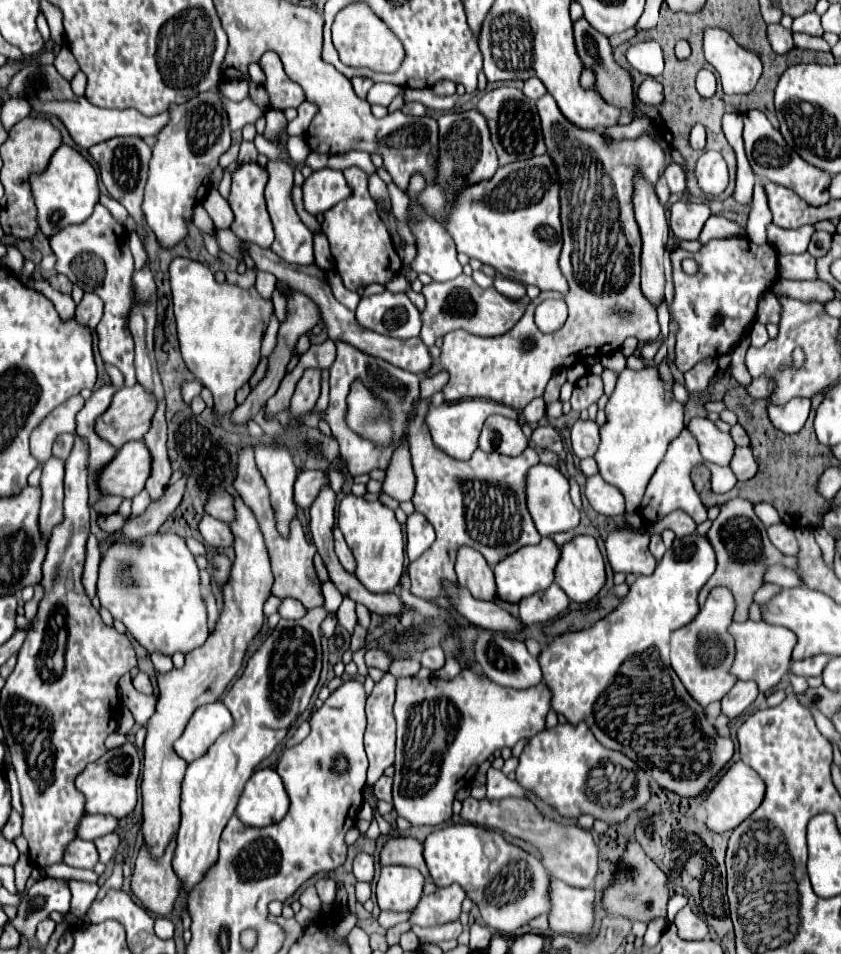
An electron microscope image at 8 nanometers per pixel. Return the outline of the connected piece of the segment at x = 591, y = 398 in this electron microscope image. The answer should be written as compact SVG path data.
M586 374L574 386L574 394L570 398L572 410L576 410L576 412L588 410L588 406L596 404L602 394L604 394L604 390L602 390L602 378L596 376L596 374Z

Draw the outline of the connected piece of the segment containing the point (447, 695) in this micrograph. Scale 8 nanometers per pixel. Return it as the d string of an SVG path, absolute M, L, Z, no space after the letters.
M464 668L454 680L440 680L440 678L428 678L428 680L418 680L418 678L402 678L398 680L398 688L396 688L396 704L394 704L394 718L398 724L398 740L396 740L396 774L394 774L394 808L398 812L398 816L406 818L412 826L438 826L446 820L452 818L452 802L454 796L458 792L458 788L462 786L462 780L466 776L466 772L472 768L472 774L476 772L476 766L480 766L486 758L490 758L494 754L494 750L500 750L504 746L514 746L520 738L532 738L538 732L542 732L546 728L546 714L552 710L552 692L548 690L546 684L538 684L532 686L528 690L514 690L514 688L502 688L498 684L494 684L492 680L486 680L482 674L472 672L470 668Z

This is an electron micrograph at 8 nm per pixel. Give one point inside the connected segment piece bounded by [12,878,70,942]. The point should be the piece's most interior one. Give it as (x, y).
(48, 895)

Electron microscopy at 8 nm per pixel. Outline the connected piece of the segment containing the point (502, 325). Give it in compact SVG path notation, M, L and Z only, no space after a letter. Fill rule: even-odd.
M460 274L450 282L432 282L422 290L426 298L426 310L422 314L422 332L420 338L426 346L434 346L436 338L452 330L466 330L476 336L502 336L510 332L512 326L522 318L526 310L526 300L512 300L498 294L494 288L480 288L470 276Z

